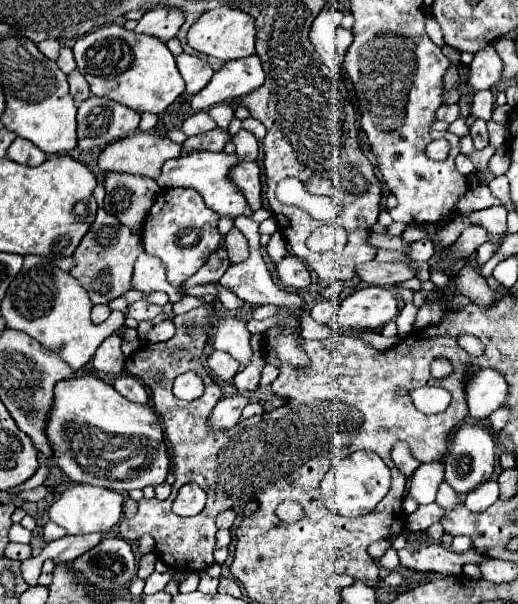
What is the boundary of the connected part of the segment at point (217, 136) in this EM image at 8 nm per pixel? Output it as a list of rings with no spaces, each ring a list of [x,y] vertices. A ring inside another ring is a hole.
[[[219,127],[213,129],[211,133],[189,137],[183,143],[183,153],[181,155],[187,155],[191,151],[223,151],[223,147],[225,147],[225,143],[227,143],[229,137],[231,135],[227,131],[221,131]]]

